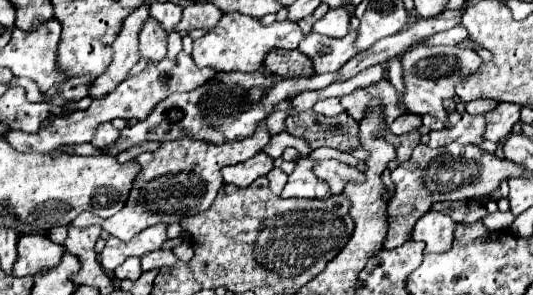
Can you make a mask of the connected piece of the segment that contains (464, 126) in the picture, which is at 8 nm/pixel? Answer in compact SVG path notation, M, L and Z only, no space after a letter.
M453 111L449 113L449 125L441 131L429 133L429 147L445 147L453 141L457 143L481 143L485 131L483 115L469 115Z

